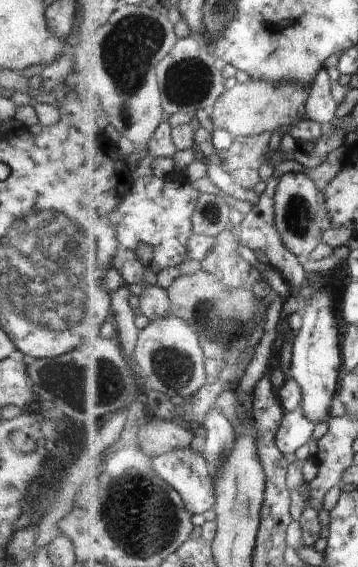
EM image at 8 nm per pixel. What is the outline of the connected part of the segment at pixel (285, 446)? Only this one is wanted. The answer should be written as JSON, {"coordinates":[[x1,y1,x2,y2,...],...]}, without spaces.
{"coordinates":[[302,407,296,411,287,411,276,435,276,443,284,453,296,453,306,443,312,441,316,423,306,417]]}

